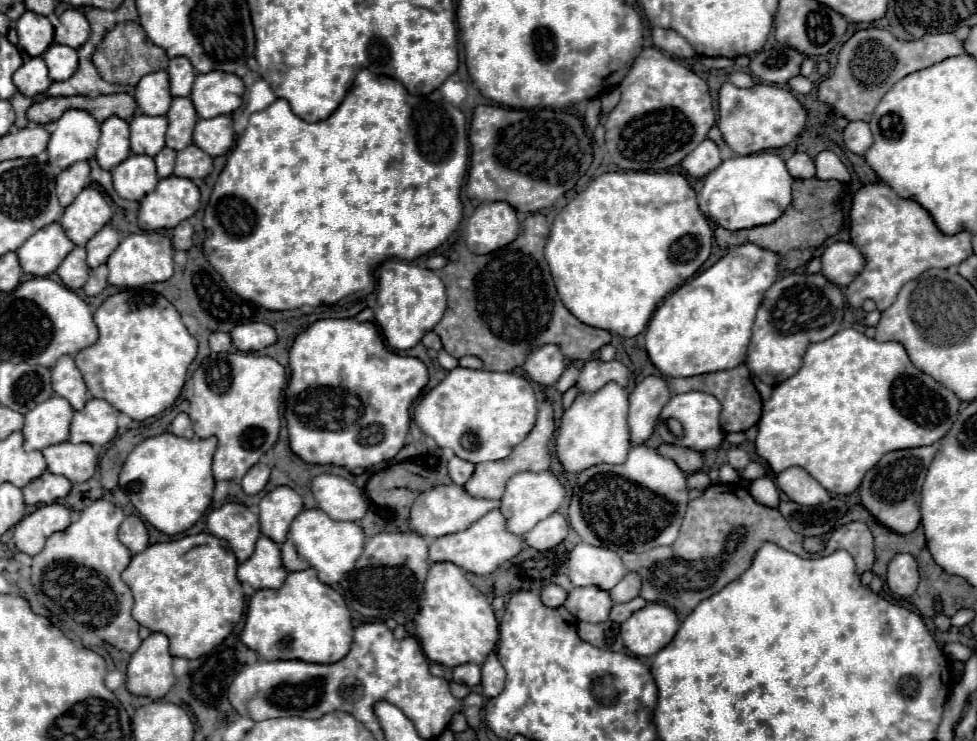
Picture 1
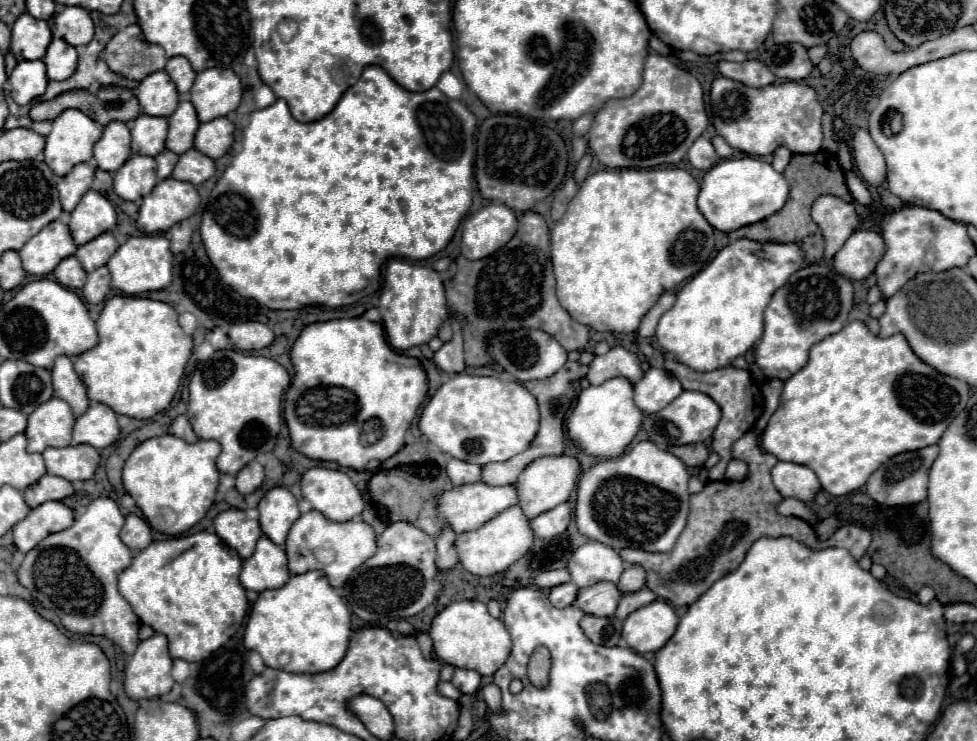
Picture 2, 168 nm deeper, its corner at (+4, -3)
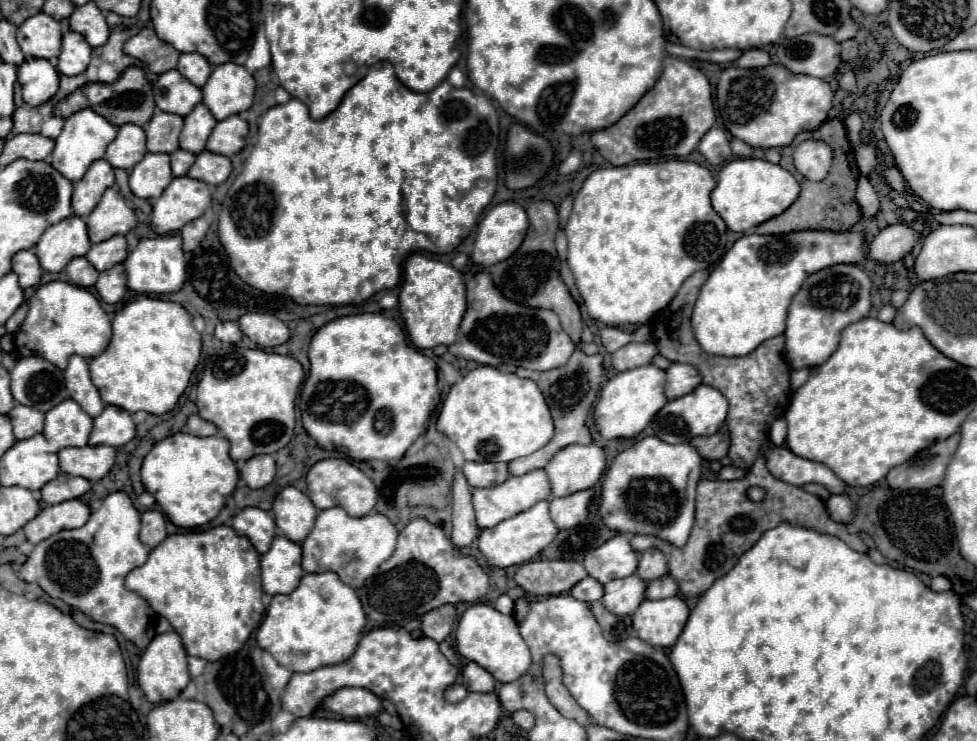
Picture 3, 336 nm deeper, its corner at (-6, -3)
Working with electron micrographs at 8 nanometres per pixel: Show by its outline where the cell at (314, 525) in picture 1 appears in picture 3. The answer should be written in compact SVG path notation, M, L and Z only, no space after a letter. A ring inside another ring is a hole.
M338 507L324 509L316 517L314 529L302 543L302 569L305 573L334 571L338 573L342 583L358 589L366 583L368 577L376 573L378 565L382 565L382 561L386 561L394 553L396 537L398 531L394 523L380 513L350 517L344 509Z

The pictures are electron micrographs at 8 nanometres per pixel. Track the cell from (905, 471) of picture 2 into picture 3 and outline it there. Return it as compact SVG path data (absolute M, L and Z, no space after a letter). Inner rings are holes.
M954 433L946 441L938 441L928 449L914 455L910 461L896 465L888 471L888 485L892 489L930 489L940 485L946 473L946 465L958 447L960 435Z

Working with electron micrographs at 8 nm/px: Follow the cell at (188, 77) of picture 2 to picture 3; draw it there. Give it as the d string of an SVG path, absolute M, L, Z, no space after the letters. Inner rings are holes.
M182 53L176 69L198 87L202 87L212 73L210 61L206 61L206 57L202 57L200 53Z

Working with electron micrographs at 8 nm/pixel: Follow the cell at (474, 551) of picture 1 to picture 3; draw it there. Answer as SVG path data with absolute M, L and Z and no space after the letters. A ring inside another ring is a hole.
M540 501L534 507L530 507L528 511L522 511L516 517L510 517L492 529L484 529L478 539L478 547L480 547L486 563L490 567L522 565L522 563L528 563L530 559L534 559L542 549L546 549L552 543L552 539L556 537L556 533L560 531L554 525L554 521L550 519L548 505L550 505L548 501Z

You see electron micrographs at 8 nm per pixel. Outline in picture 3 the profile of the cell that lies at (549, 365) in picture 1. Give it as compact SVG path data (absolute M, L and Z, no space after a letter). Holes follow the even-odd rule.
M480 271L466 283L468 311L460 323L458 339L450 345L450 353L460 359L472 359L480 365L498 367L502 363L520 365L534 371L550 371L566 365L576 345L562 329L558 315L550 309L530 309L502 297L490 281L490 273Z

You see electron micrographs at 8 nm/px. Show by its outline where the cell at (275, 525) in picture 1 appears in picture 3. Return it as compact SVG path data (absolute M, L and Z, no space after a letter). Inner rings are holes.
M286 487L274 499L272 515L276 519L276 527L284 537L294 543L302 543L314 527L318 509L300 489Z

